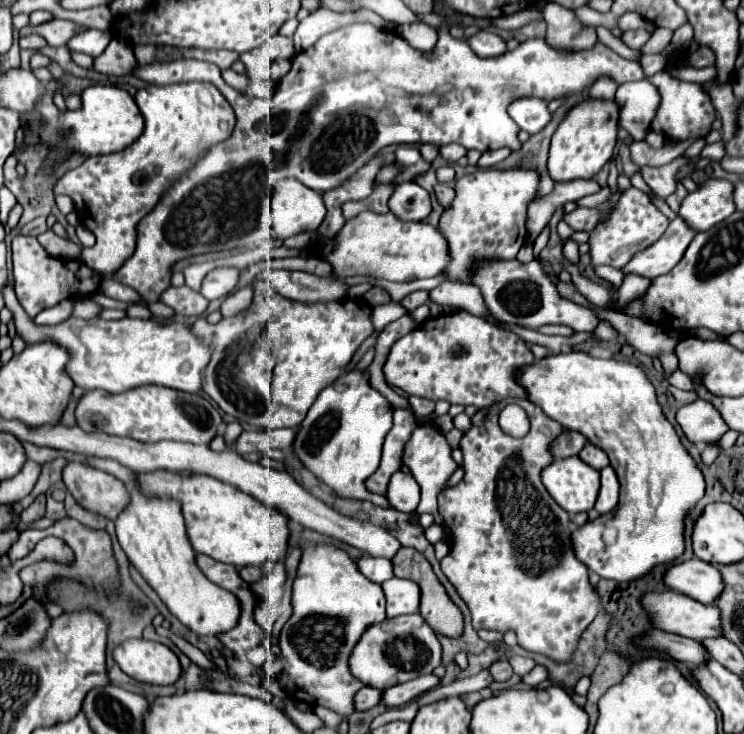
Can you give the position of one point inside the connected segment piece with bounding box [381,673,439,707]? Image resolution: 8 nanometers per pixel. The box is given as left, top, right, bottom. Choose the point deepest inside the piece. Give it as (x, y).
(394, 696)

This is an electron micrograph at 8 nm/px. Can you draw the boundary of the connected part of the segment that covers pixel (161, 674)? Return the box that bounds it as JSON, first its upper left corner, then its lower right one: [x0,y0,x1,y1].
[115,639,183,685]

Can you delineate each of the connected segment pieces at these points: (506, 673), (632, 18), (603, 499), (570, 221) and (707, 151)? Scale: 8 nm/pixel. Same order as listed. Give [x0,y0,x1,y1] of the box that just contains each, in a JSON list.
[[489,659,513,683],[617,13,651,31],[595,467,619,515],[565,207,601,233],[699,141,725,161]]

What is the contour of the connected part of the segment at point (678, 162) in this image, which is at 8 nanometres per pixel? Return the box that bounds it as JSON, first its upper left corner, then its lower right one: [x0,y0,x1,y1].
[643,157,689,195]

